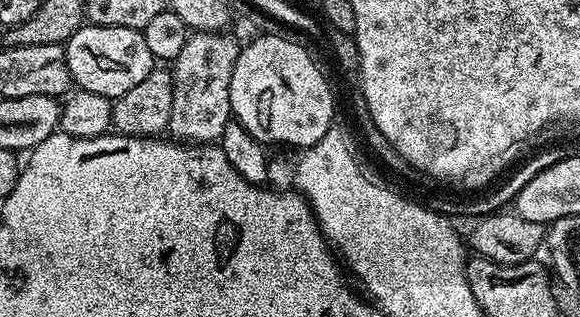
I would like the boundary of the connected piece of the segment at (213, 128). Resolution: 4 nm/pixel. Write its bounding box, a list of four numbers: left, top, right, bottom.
[168,31,239,145]

